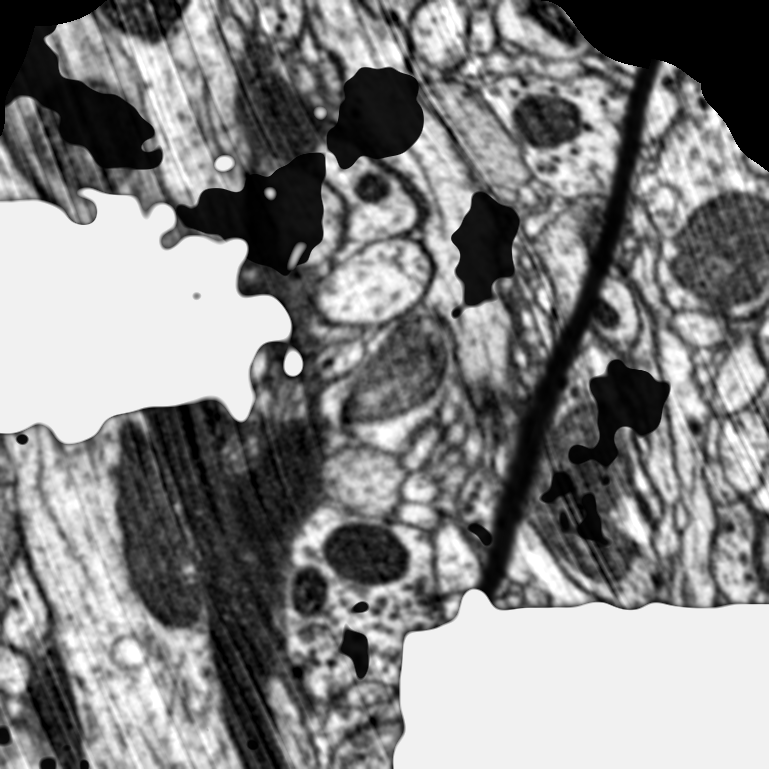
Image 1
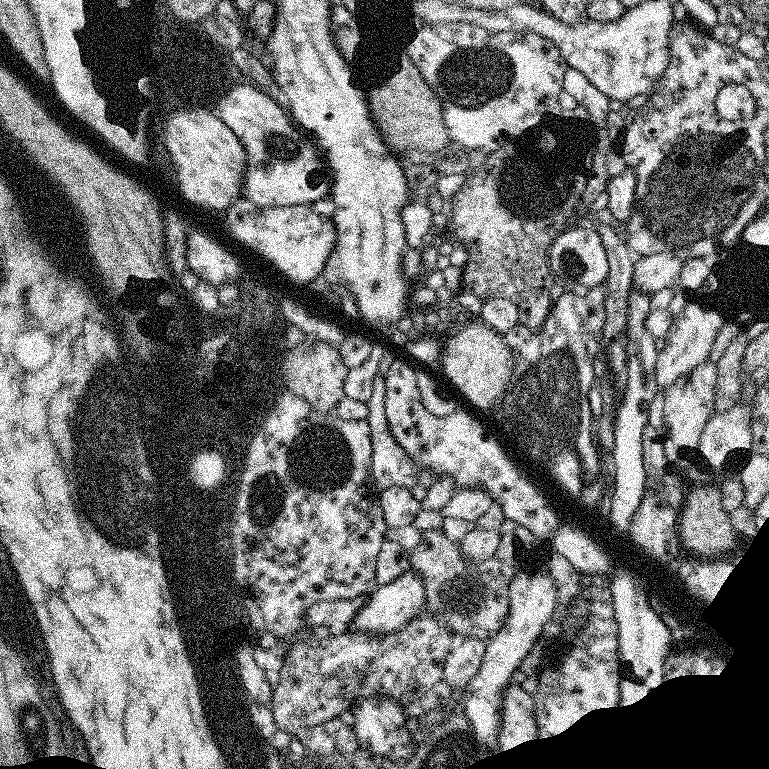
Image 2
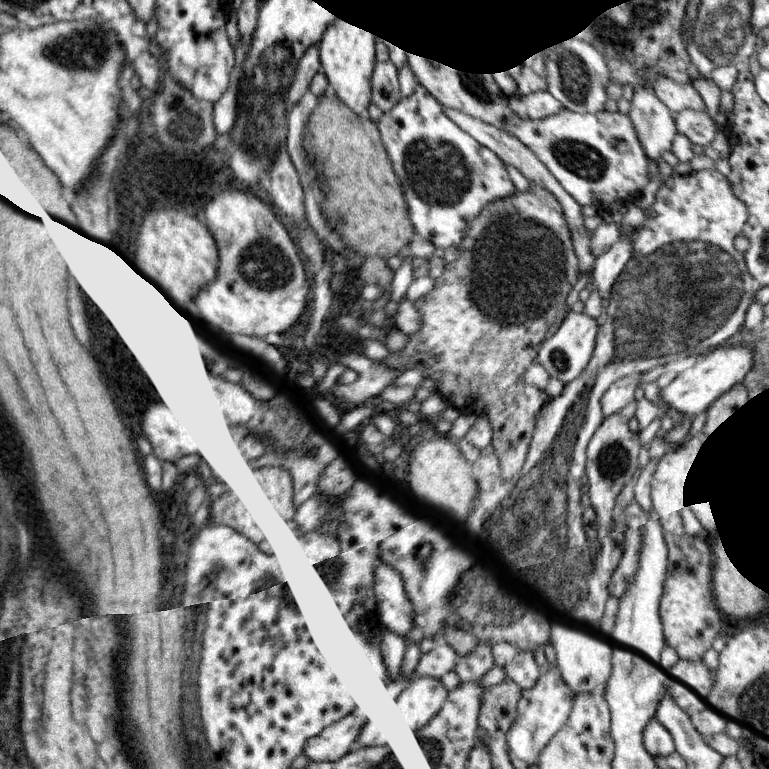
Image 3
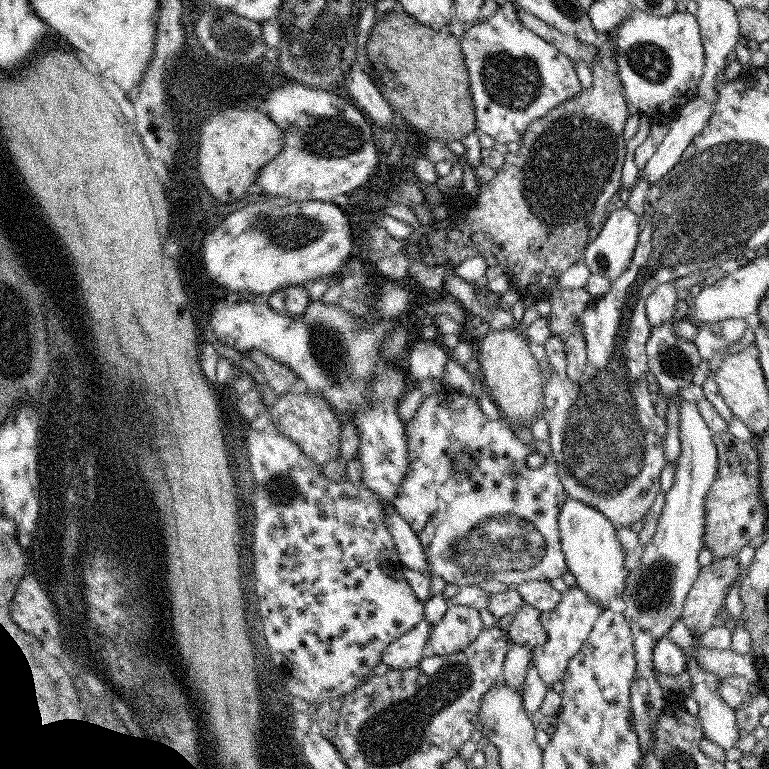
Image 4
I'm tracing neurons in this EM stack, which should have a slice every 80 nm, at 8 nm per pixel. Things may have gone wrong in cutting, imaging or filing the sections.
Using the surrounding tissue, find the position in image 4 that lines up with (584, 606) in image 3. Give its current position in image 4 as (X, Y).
(640, 496)

